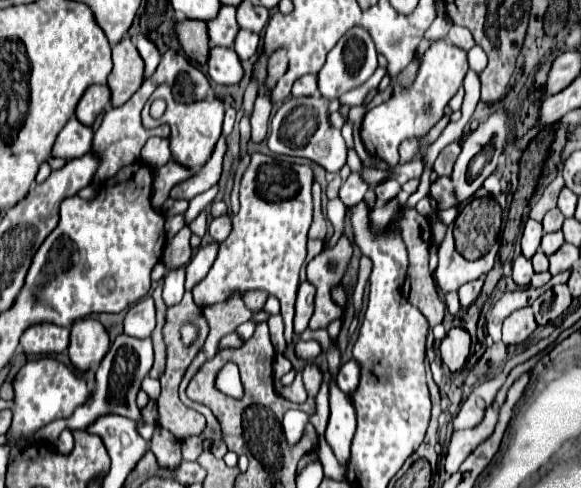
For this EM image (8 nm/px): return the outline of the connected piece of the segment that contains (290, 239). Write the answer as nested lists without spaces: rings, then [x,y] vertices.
[[[251,153],[251,163],[239,187],[241,211],[233,217],[233,231],[221,243],[207,277],[193,287],[193,299],[199,307],[221,303],[233,291],[243,295],[249,289],[265,289],[281,303],[285,341],[291,343],[299,269],[305,261],[307,231],[313,217],[311,183],[313,171],[309,165],[283,163],[263,153]]]

